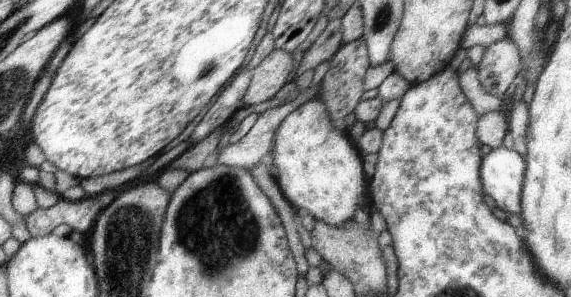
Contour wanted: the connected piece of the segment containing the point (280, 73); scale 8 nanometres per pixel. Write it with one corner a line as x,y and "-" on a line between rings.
274,48
252,70
250,85
242,98
243,105
250,107
271,99
280,91
280,87
286,85
292,69
294,69
292,55
288,51

